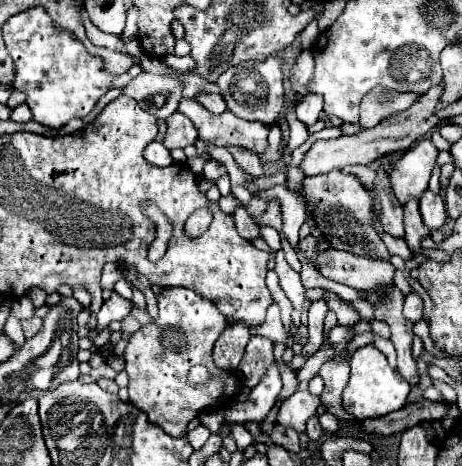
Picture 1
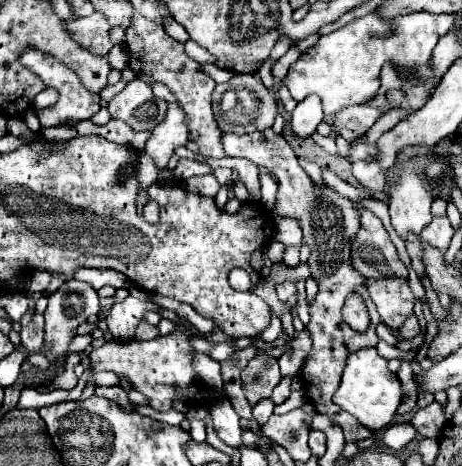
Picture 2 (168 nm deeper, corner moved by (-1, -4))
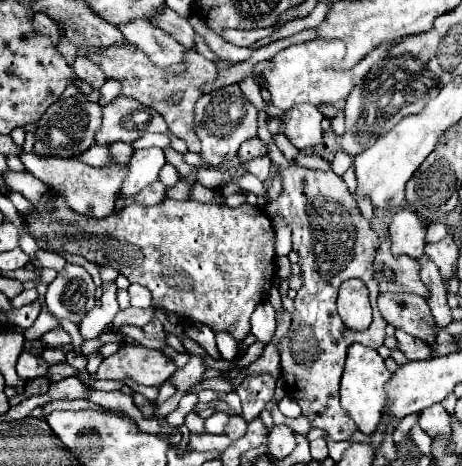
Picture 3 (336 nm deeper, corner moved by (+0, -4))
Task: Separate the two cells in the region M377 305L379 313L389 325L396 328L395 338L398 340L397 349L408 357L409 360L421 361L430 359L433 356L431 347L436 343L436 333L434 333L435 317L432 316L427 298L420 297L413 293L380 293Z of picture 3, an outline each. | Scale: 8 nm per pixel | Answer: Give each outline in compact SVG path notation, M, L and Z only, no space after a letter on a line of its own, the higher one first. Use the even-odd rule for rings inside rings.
M385 292L379 294L377 305L389 325L427 343L430 348L434 347L437 340L434 333L436 321L427 298L413 293Z
M396 330L395 338L398 340L397 349L402 351L409 360L421 361L423 359L430 359L433 356L432 348L427 343L418 340L416 337L411 337L406 332Z

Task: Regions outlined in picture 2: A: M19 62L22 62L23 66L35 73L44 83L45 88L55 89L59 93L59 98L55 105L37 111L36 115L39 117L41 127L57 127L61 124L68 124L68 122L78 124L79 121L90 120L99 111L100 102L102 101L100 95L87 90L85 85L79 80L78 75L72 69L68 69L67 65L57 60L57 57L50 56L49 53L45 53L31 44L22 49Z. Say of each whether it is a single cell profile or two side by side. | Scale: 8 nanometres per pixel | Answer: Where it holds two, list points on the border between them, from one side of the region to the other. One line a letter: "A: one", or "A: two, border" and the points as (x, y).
A: one

